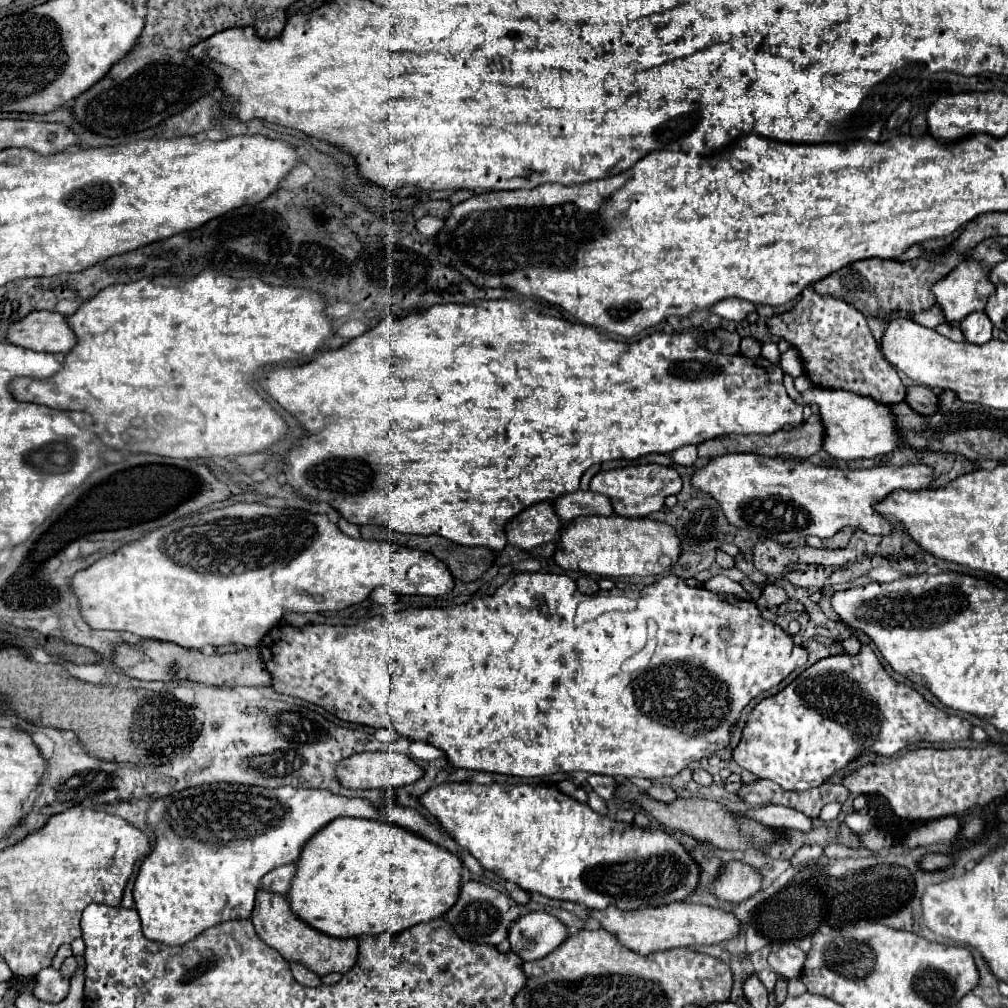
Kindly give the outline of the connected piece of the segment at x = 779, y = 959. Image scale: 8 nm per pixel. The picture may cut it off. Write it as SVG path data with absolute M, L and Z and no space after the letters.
M786 943L786 945L776 947L770 953L768 963L778 975L790 979L790 977L798 977L798 973L802 971L802 961L804 959L806 959L804 951L800 951L794 943Z

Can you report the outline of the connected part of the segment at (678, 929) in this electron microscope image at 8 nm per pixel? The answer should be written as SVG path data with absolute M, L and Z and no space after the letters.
M688 901L660 905L660 907L644 907L644 909L632 909L632 911L620 911L618 907L610 905L602 911L592 909L590 917L596 919L602 929L616 935L616 939L632 949L638 955L648 955L654 951L674 949L674 947L690 947L690 945L712 945L712 943L724 943L726 939L740 933L740 921L722 909L696 905Z

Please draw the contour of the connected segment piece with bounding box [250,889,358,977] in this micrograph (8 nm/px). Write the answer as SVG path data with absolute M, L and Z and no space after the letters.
M258 889L256 893L256 905L250 917L258 937L272 949L276 949L286 961L300 963L312 973L324 977L328 973L348 973L350 967L354 967L358 957L358 939L338 939L324 935L306 923L302 923L292 911L284 895L266 893L264 889Z

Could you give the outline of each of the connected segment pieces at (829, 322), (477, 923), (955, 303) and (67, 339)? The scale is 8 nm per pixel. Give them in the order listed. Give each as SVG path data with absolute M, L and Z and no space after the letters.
M806 287L800 301L790 311L774 315L768 321L768 329L772 335L786 339L792 347L798 349L806 377L816 387L844 389L856 395L872 397L884 405L904 401L906 387L902 385L896 369L880 353L864 315L846 301L830 295L820 295L812 287Z
M468 881L460 885L460 895L458 901L448 909L442 919L454 929L454 933L464 939L464 941L476 941L476 943L490 943L498 945L502 939L506 939L508 927L516 917L520 917L524 909L516 905L508 895L494 891L492 887L478 883L478 881Z
M966 261L932 287L936 305L942 309L946 323L958 323L966 315L984 309L986 299L994 293L994 285L988 281L988 271L990 269L984 265Z
M32 311L24 319L14 321L6 331L6 341L32 349L32 351L44 351L44 353L52 353L52 355L64 355L76 345L76 337L70 331L70 327L66 327L64 315L50 313L50 311Z

